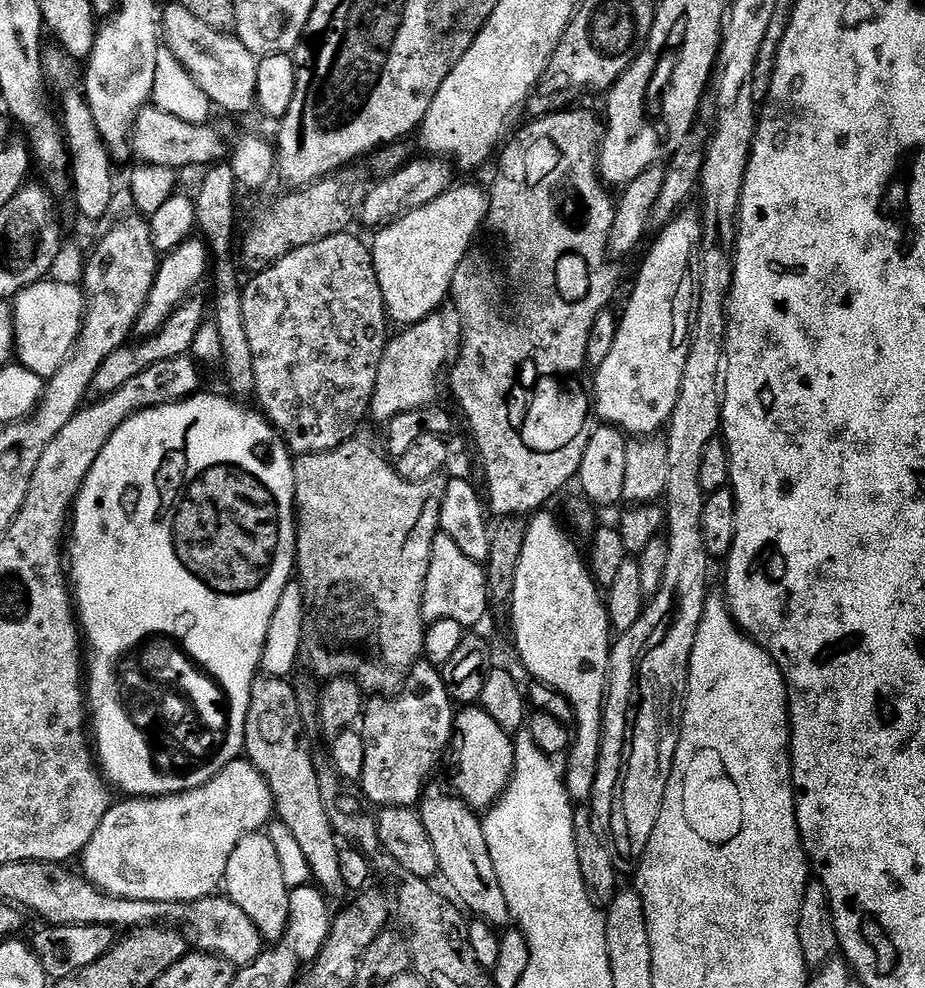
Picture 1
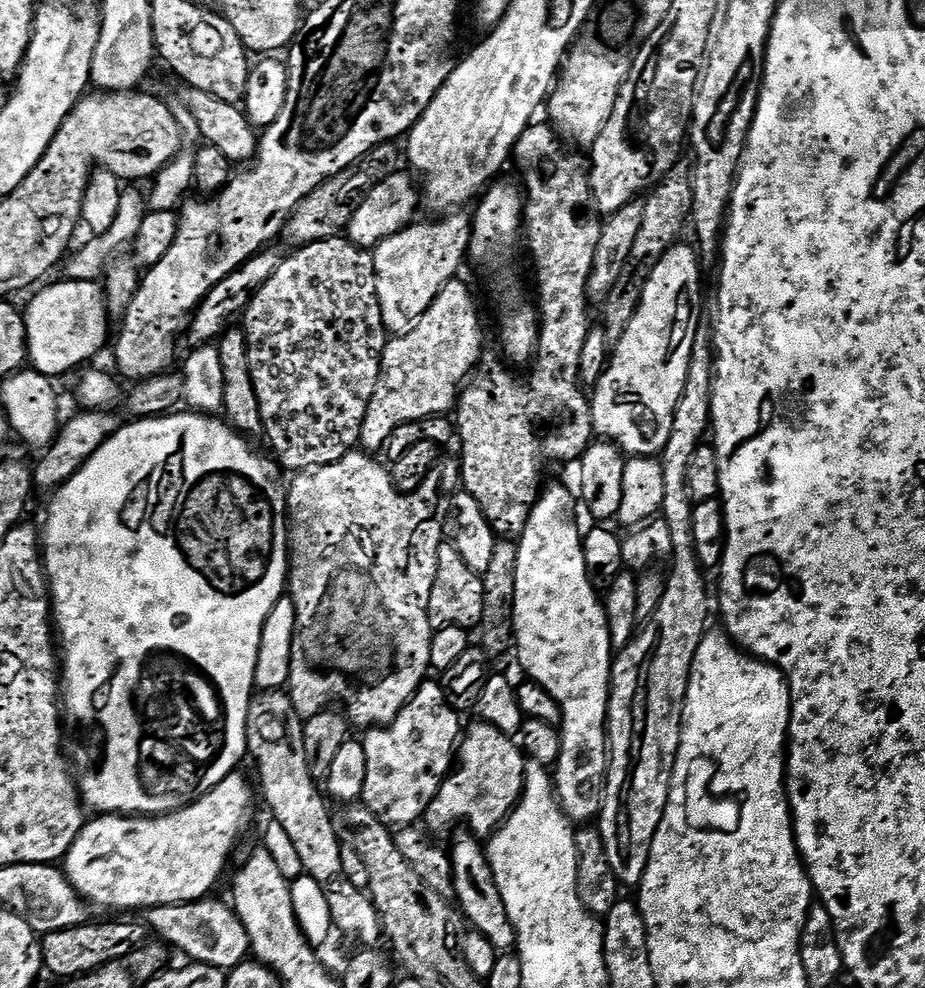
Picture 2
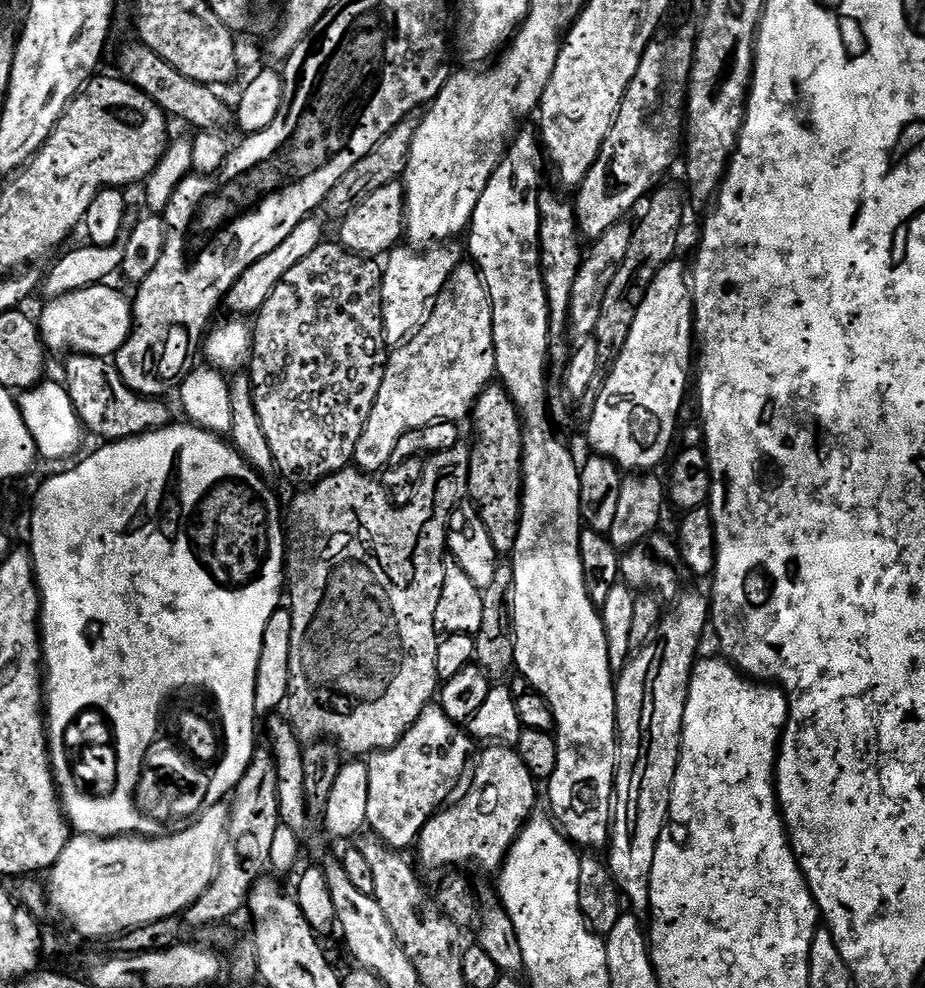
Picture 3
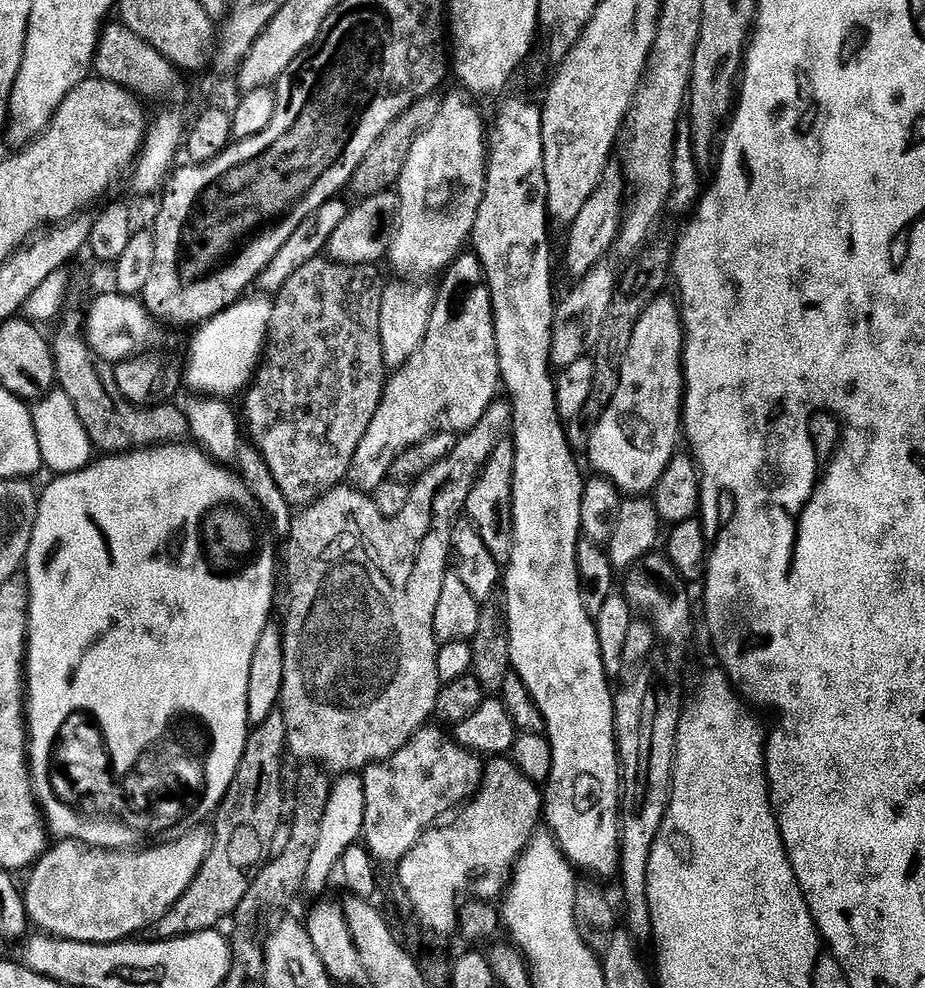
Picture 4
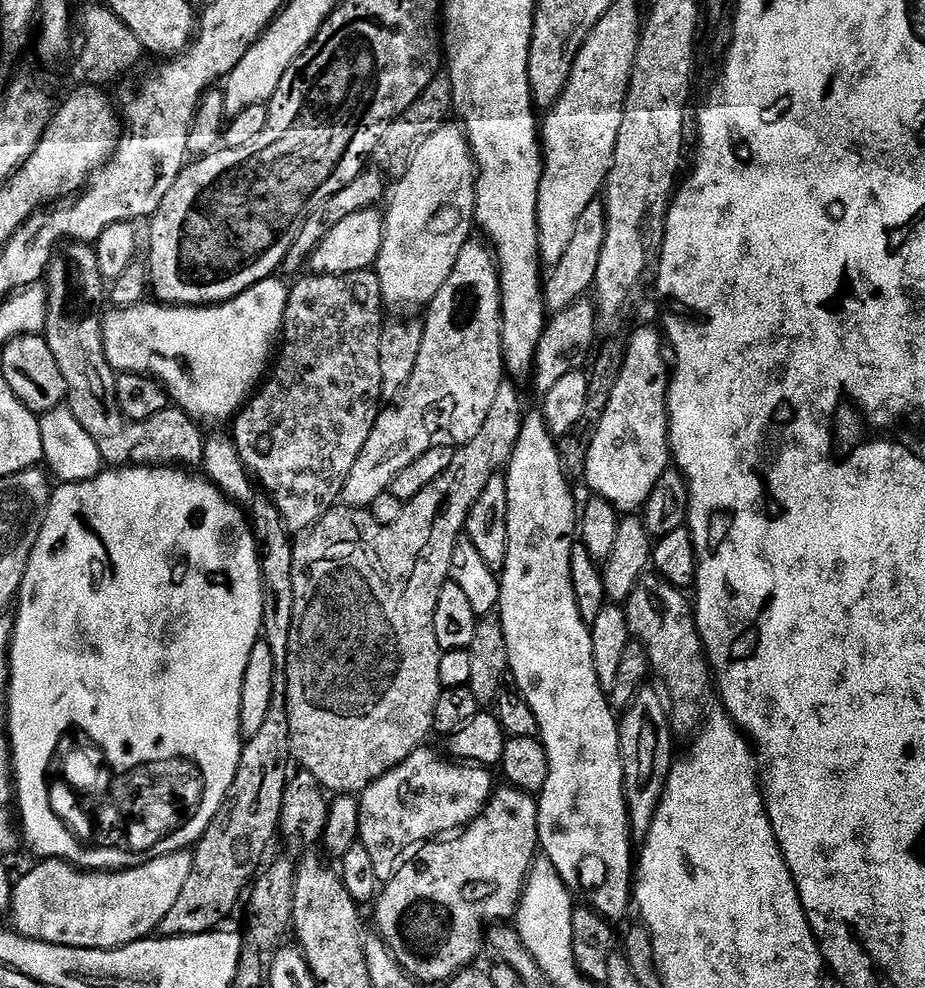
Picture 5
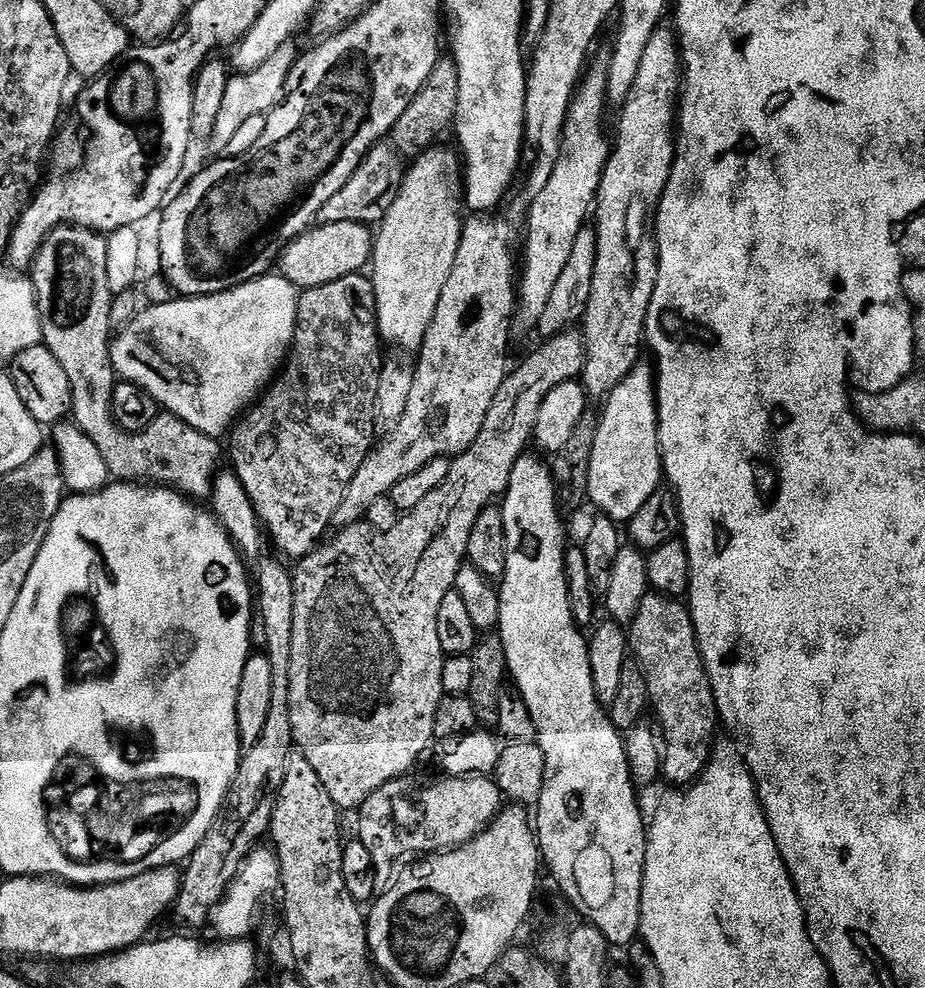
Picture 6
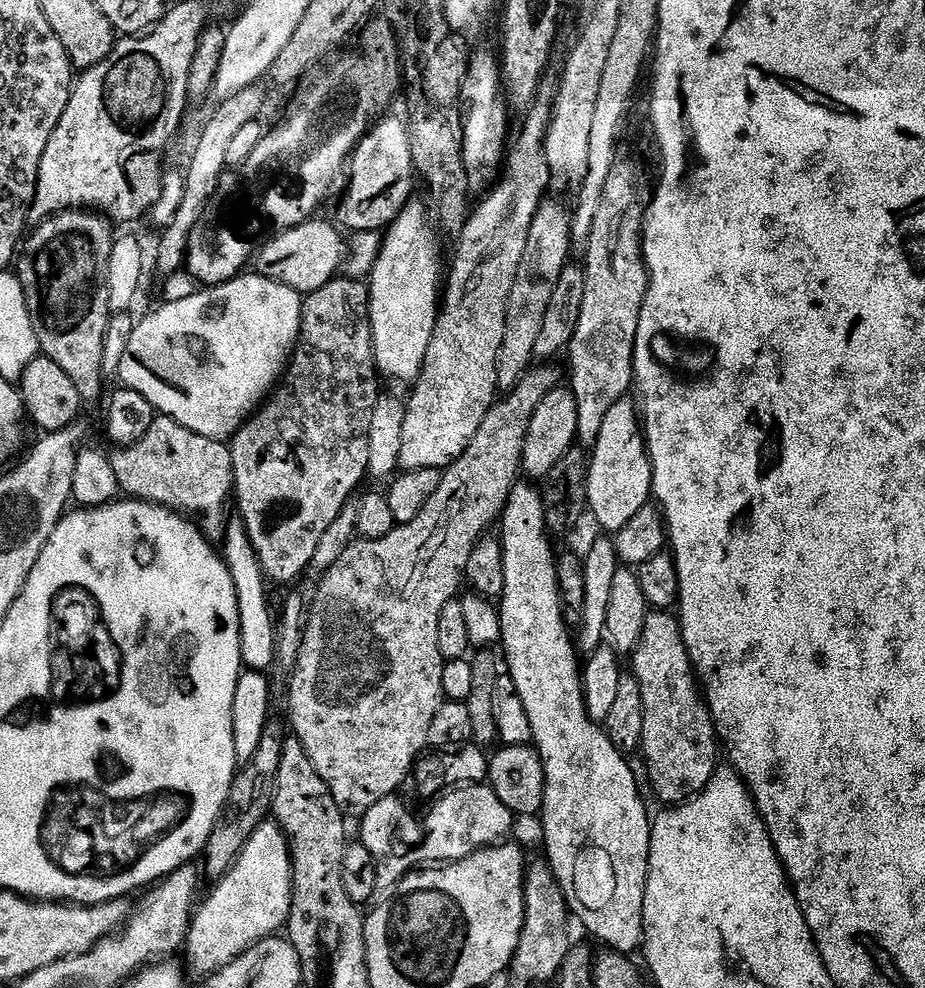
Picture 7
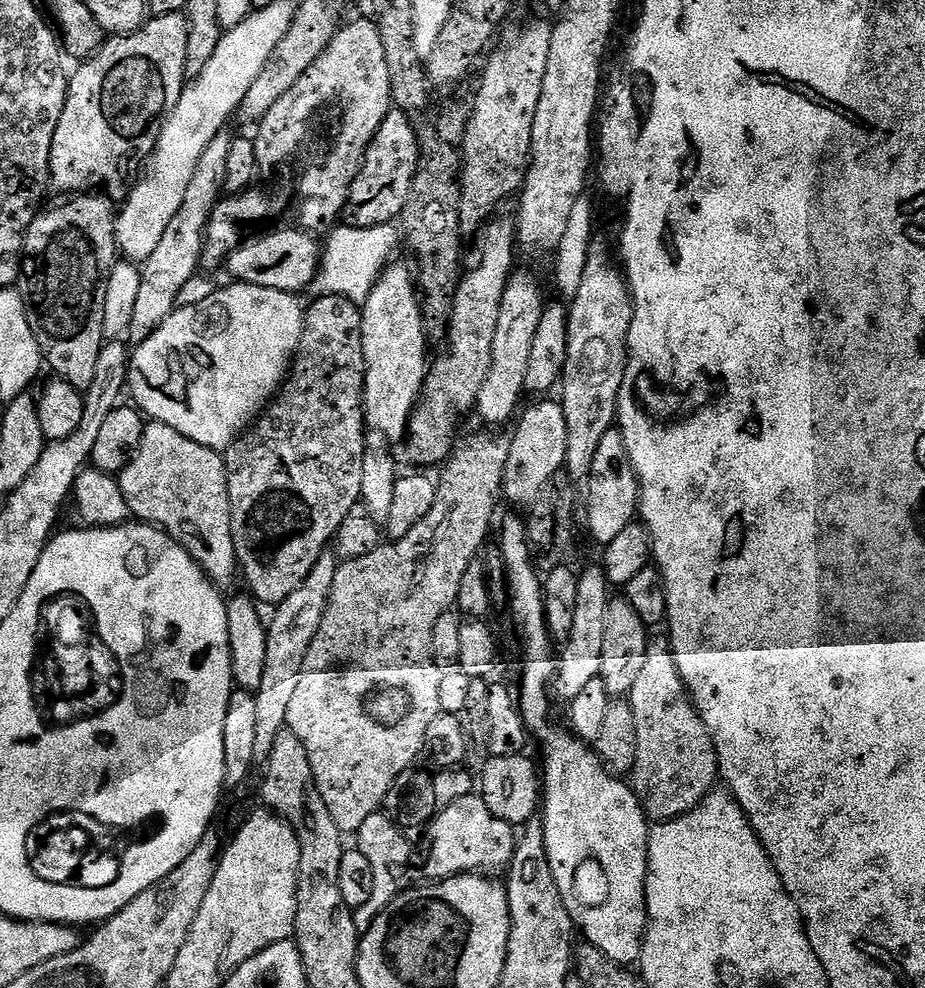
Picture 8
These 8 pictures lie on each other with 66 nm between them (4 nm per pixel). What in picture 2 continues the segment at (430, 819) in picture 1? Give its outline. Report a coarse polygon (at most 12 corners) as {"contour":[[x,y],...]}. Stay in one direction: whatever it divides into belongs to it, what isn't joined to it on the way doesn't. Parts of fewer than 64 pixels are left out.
{"contour":[[467,830],[452,840],[455,901],[497,953],[517,947],[488,853]]}

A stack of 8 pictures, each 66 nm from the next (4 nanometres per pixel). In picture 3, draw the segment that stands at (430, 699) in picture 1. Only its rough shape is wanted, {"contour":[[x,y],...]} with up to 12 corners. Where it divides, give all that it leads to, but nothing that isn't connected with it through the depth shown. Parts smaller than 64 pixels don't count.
{"contour":[[432,702],[367,757],[367,827],[408,850],[474,741]]}

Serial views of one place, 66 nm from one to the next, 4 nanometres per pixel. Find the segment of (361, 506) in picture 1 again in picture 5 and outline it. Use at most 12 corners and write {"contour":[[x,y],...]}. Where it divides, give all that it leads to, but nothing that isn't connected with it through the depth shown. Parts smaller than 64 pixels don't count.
{"contour":[[498,386],[380,524],[293,543],[292,760],[364,792],[433,735],[438,594],[526,407]]}

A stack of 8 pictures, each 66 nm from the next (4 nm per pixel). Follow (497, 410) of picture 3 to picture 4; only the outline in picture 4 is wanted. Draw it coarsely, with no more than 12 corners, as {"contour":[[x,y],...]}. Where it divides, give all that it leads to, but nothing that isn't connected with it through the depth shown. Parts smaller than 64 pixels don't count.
{"contour":[[511,443],[497,446],[466,498],[466,518],[494,562],[512,533]]}

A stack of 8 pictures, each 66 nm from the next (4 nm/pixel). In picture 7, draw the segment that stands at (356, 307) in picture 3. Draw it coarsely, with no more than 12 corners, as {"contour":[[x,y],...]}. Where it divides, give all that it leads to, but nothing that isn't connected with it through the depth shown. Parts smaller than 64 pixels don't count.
{"contour":[[367,287],[307,293],[278,387],[230,441],[271,583],[366,480]]}

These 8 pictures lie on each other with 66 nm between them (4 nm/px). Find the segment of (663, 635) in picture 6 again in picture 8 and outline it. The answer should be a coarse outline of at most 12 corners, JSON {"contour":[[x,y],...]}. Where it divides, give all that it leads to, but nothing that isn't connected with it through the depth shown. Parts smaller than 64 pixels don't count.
{"contour":[[671,647],[626,699],[633,792],[653,821],[694,810],[720,764]]}

